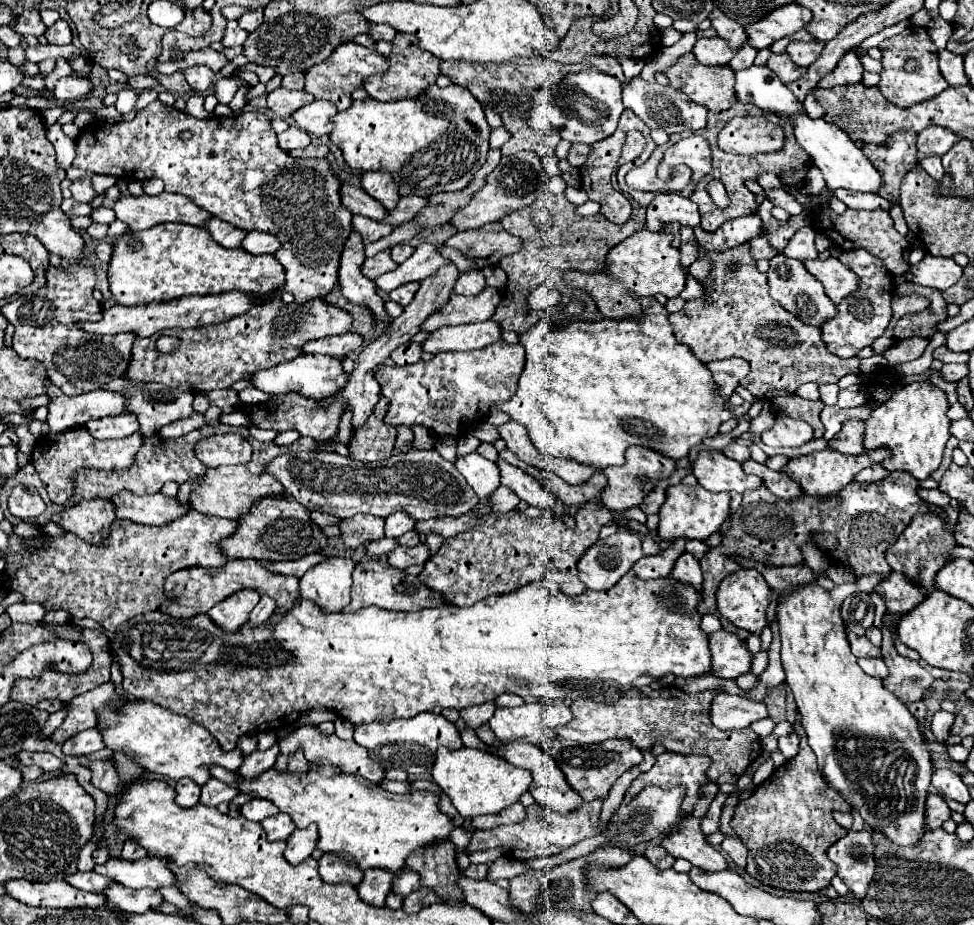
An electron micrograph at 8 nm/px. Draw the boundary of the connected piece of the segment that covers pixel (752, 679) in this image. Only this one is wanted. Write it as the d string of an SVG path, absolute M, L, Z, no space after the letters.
M743 673L743 675L739 675L739 679L735 679L735 681L737 681L739 689L745 691L745 693L749 693L753 687L759 685L759 677L753 675L753 673Z

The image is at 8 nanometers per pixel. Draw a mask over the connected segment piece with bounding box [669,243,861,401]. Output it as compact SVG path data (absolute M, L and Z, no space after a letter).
M747 243L727 249L723 253L709 253L713 259L713 271L711 277L705 281L705 291L711 295L711 301L687 301L687 305L679 313L671 313L669 321L673 325L673 333L679 339L679 343L685 343L691 347L695 357L703 363L719 361L721 357L743 357L751 363L751 373L741 381L741 385L751 391L761 401L771 401L771 397L779 395L791 395L797 391L803 383L837 383L843 375L859 373L861 359L855 355L851 359L839 359L837 355L831 355L827 347L823 347L823 339L819 335L817 327L811 327L807 323L801 323L797 317L793 317L789 311L785 311L775 299L769 295L767 277L757 271L755 259L747 251Z

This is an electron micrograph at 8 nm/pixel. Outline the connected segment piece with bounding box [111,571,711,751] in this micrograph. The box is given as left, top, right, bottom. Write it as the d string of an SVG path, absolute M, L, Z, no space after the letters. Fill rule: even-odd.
M629 571L611 591L589 591L587 589L583 595L565 597L553 581L541 579L537 583L529 583L529 585L521 587L515 593L485 597L467 609L457 607L457 605L443 605L443 607L435 607L435 609L421 609L415 613L395 613L395 611L387 611L387 609L379 609L379 607L367 607L367 609L355 611L355 613L323 615L311 601L301 599L295 603L295 607L287 615L271 615L267 627L253 629L253 627L249 627L249 623L245 623L243 629L237 631L235 635L221 633L207 615L197 615L191 619L173 619L161 611L153 611L153 613L137 615L131 621L123 623L119 627L119 631L115 633L115 639L111 639L111 653L121 663L123 689L129 695L143 699L143 701L153 701L161 707L167 707L173 713L193 719L197 725L203 725L219 741L223 751L231 751L231 749L235 749L237 739L241 735L267 731L267 723L269 723L269 731L285 729L285 727L293 725L299 715L313 711L315 707L327 707L329 711L339 713L339 717L349 719L353 725L363 725L363 723L373 723L373 721L415 717L417 713L431 711L433 707L463 709L463 707L471 707L471 705L481 705L481 703L493 701L495 697L499 697L503 693L515 693L519 697L527 697L527 695L547 697L553 701L557 701L557 699L559 701L591 699L597 703L617 703L617 699L621 699L633 687L633 681L639 679L641 675L647 675L657 681L669 673L675 677L685 677L685 679L709 675L711 673L711 653L709 653L709 645L707 645L707 633L701 629L703 615L699 615L699 611L697 611L699 601L703 601L703 593L699 589L691 587L689 583L679 583L677 579L671 579L671 577L643 581L643 579L635 577L633 571ZM209 639L221 639L221 641L229 643L229 647L243 647L243 663L235 663L231 657L223 657L221 661L215 661L209 665L197 663L195 659L201 659L201 655L209 647Z

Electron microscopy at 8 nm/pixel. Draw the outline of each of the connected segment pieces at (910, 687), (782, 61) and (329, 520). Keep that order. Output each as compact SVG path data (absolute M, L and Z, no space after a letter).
M891 613L883 617L883 645L881 645L881 655L883 661L889 667L889 675L885 677L883 685L893 691L905 705L911 701L919 701L925 693L925 689L935 681L935 679L943 679L953 676L953 672L945 669L934 667L925 667L919 665L917 661L905 659L897 653L895 649L895 641L893 641L893 627L899 623L901 615L899 613Z
M783 53L783 55L771 55L769 61L767 61L767 65L777 73L779 79L783 79L783 83L793 83L795 79L799 79L799 77L807 71L807 69L795 65L795 63L787 57L787 53Z
M311 511L311 519L319 525L319 527L325 527L325 525L339 525L341 519L333 517L333 515L325 515L325 513L319 513L319 511Z

